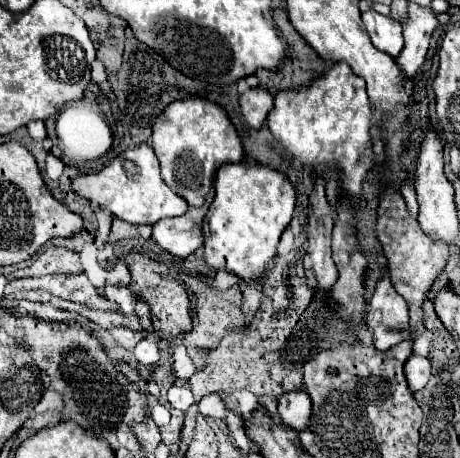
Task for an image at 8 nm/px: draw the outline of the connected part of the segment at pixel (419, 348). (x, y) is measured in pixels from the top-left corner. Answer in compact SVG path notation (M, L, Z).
M425 330L425 332L419 332L413 340L413 352L419 354L419 356L427 356L429 354L429 348L431 348L431 332Z

